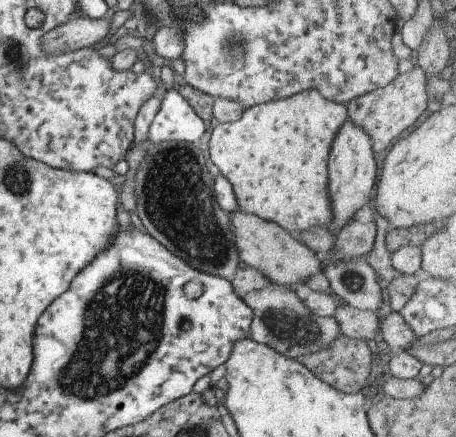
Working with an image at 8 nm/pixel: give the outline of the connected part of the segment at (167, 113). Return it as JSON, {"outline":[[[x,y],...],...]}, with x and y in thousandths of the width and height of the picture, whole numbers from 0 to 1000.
{"outline":[[[366,206],[353,243],[327,288],[322,320],[331,330],[430,330],[450,302],[445,275],[384,206]]]}

